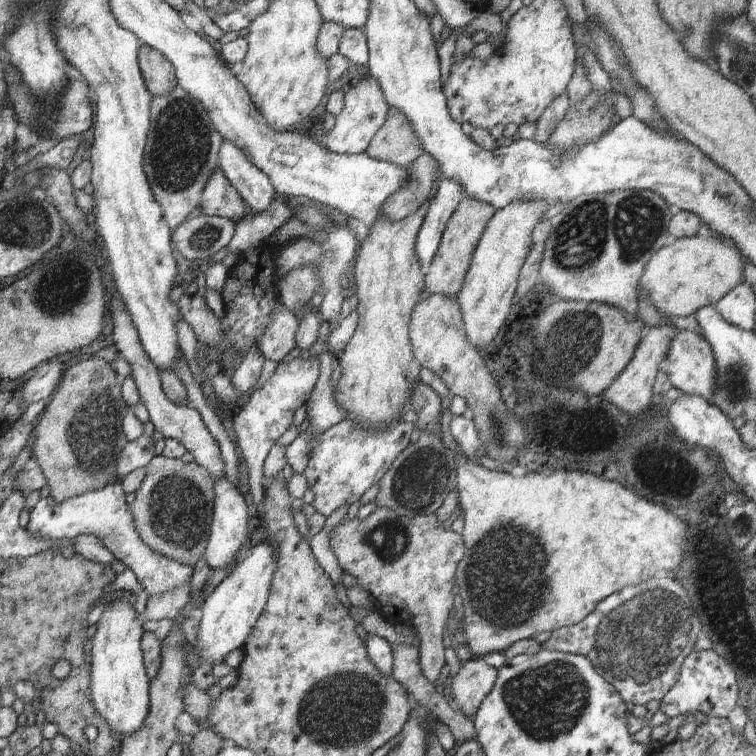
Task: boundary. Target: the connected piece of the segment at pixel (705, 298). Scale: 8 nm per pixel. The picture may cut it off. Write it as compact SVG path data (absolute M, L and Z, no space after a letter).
M700 233L693 237L675 239L654 253L639 280L639 289L652 299L658 311L663 310L666 316L675 318L694 314L702 307L712 306L726 296L735 286L744 282L744 260L741 252L731 245L724 244L718 237Z

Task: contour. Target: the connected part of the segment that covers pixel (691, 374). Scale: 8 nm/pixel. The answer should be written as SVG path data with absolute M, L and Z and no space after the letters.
M677 330L670 343L668 356L662 366L668 376L668 386L682 390L686 395L696 395L712 403L716 384L715 358L710 343L702 336L687 330Z

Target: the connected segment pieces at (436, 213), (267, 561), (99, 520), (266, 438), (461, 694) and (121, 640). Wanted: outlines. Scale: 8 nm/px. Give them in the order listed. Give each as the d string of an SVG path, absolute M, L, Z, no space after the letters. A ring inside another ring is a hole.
M444 177L434 197L428 200L425 207L427 213L415 244L415 251L421 262L423 274L436 256L444 229L452 213L466 195L460 183Z
M266 538L258 543L248 552L246 558L242 558L235 566L235 571L226 576L201 604L197 612L198 642L194 646L194 652L199 653L203 661L198 669L192 670L191 682L202 692L207 693L217 680L213 666L222 661L228 653L242 648L247 634L250 634L262 614L277 567L274 550L275 548L266 542Z
M118 481L98 491L88 491L61 503L50 496L40 499L30 510L26 529L49 539L73 539L81 534L97 536L116 560L122 560L127 568L134 571L148 595L157 595L181 584L190 583L193 567L181 565L144 544L133 520L131 508L126 502L126 493L122 489L122 483Z
M310 356L309 359L295 358L288 364L280 362L276 372L268 382L254 391L246 404L236 409L236 414L229 418L229 431L241 456L241 461L248 466L248 488L253 496L254 505L257 506L265 498L263 484L263 464L270 449L277 443L278 438L293 426L292 415L300 407L306 405L310 393L314 390L319 376L319 360ZM244 414L244 420L240 420Z
M471 659L461 663L460 670L458 670L458 673L452 678L451 689L455 700L466 716L472 718L472 716L476 714L484 698L486 698L492 688L494 688L496 679L497 668L488 665L484 659Z
M120 598L107 604L106 610L97 621L96 633L89 642L88 650L91 653L91 693L93 705L98 714L104 718L115 736L124 736L135 733L143 725L150 706L150 678L147 675L144 663L141 640L144 634L143 626L138 620L138 614L133 605Z

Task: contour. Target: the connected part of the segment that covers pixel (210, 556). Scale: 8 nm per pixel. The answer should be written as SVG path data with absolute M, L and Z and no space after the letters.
M225 474L220 478L214 479L213 483L215 492L213 519L210 525L208 544L203 554L211 572L216 568L226 568L232 562L232 558L234 558L240 546L247 539L249 534L248 520L250 519L244 497L240 494L237 487L226 478Z

